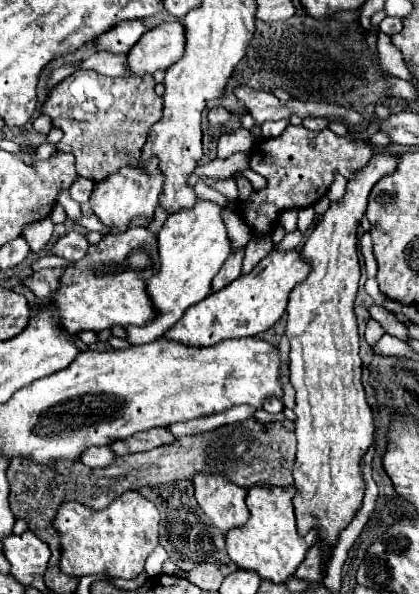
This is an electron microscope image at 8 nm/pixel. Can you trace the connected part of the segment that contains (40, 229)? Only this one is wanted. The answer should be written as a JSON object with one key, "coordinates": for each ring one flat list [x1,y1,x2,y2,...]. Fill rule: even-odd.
{"coordinates":[[46,217,46,219,42,219,38,223,30,223,30,227,24,227,22,229,22,237,30,243,31,251,44,249,44,245,52,237,52,227,54,227,52,219]]}

